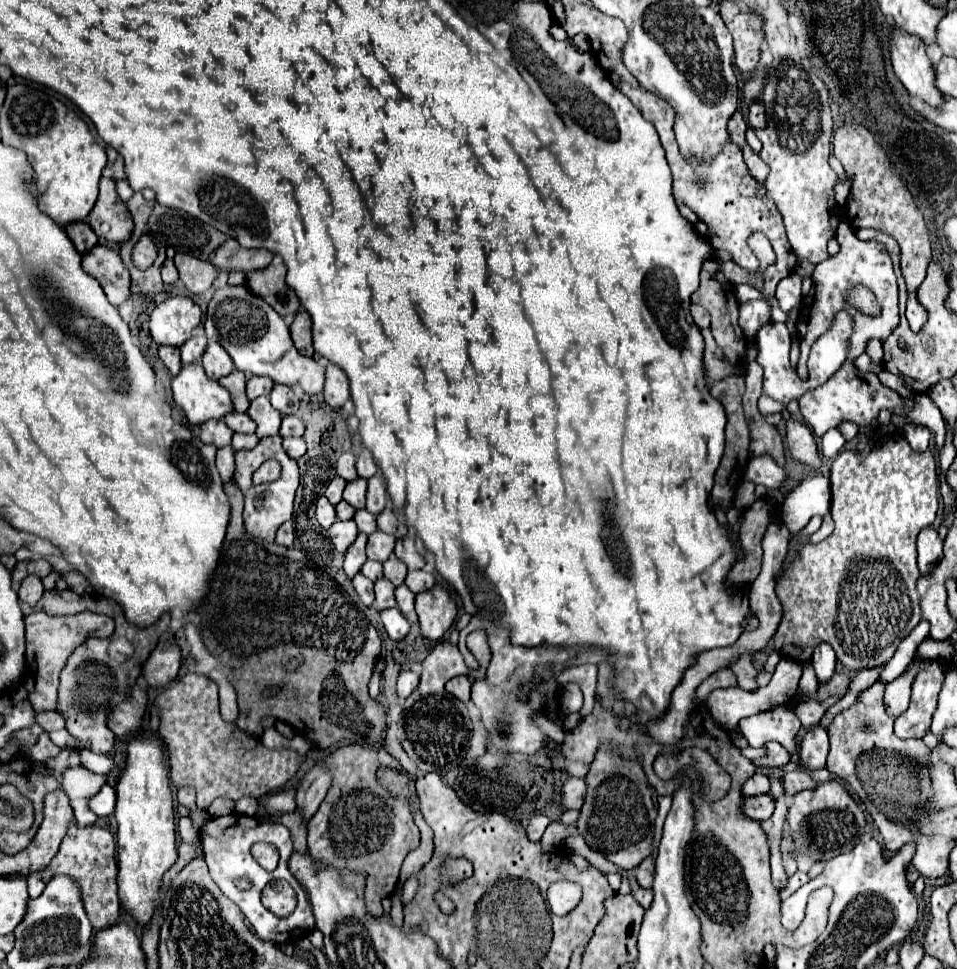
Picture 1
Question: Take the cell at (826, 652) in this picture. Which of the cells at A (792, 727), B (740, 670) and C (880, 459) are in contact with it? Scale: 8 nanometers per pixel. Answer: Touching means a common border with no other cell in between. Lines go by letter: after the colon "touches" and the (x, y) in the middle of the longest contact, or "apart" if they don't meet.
A: apart
B: apart
C: touches (829, 645)

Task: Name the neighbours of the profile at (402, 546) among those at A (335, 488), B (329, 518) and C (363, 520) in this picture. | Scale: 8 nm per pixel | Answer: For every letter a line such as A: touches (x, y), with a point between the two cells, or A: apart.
A: apart
B: apart
C: apart

